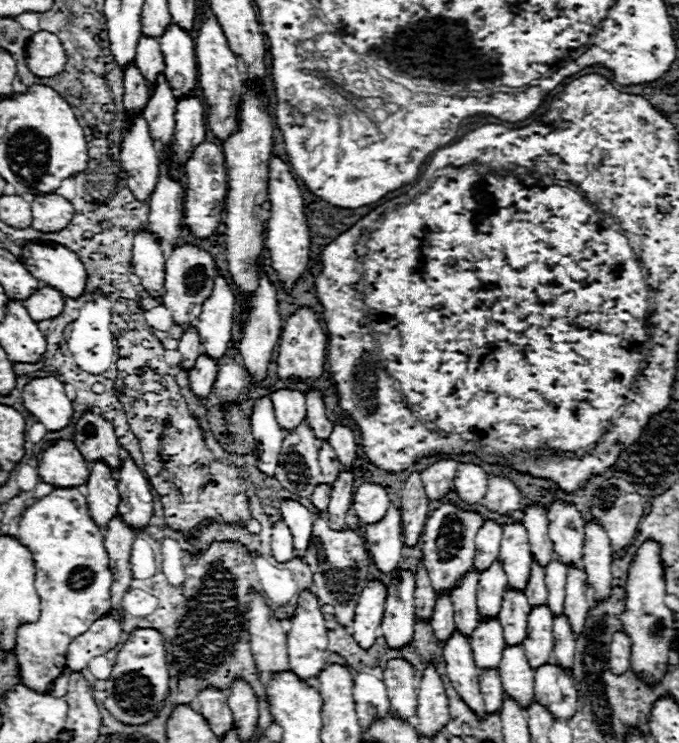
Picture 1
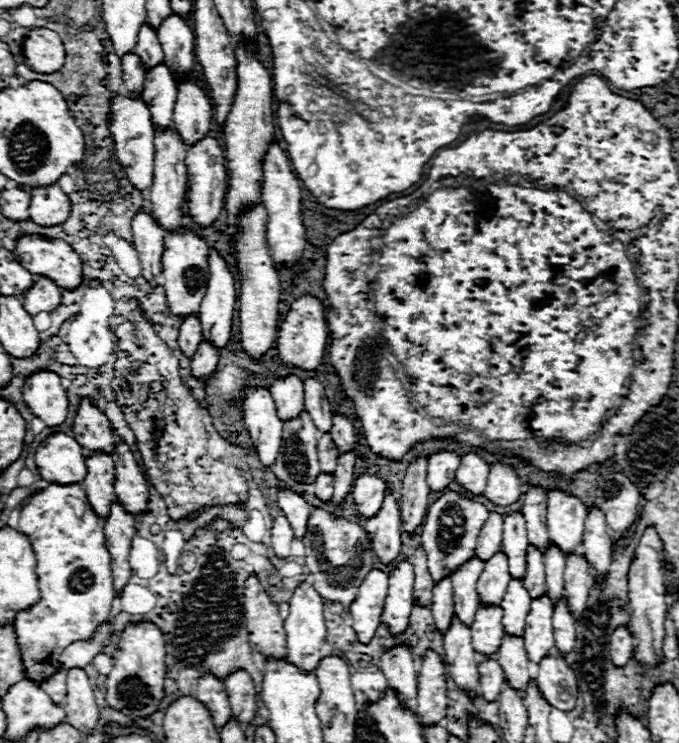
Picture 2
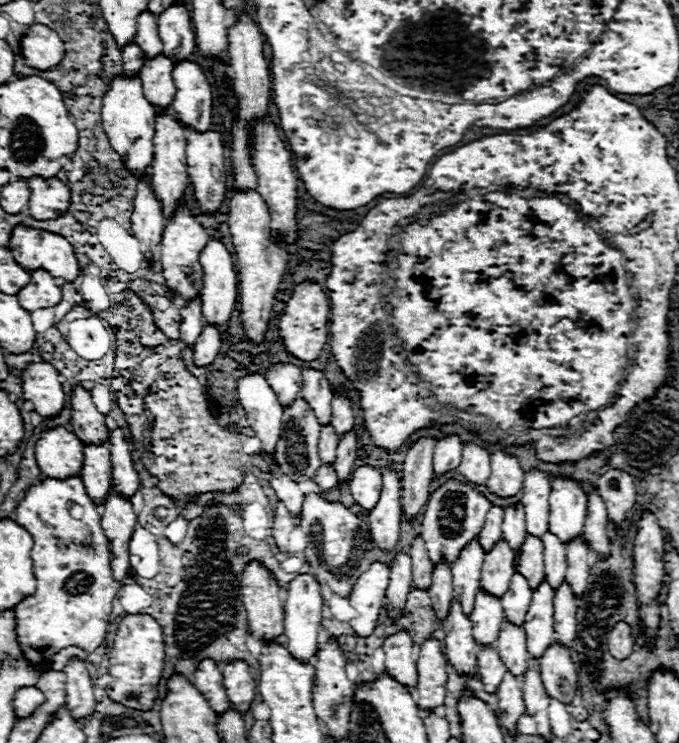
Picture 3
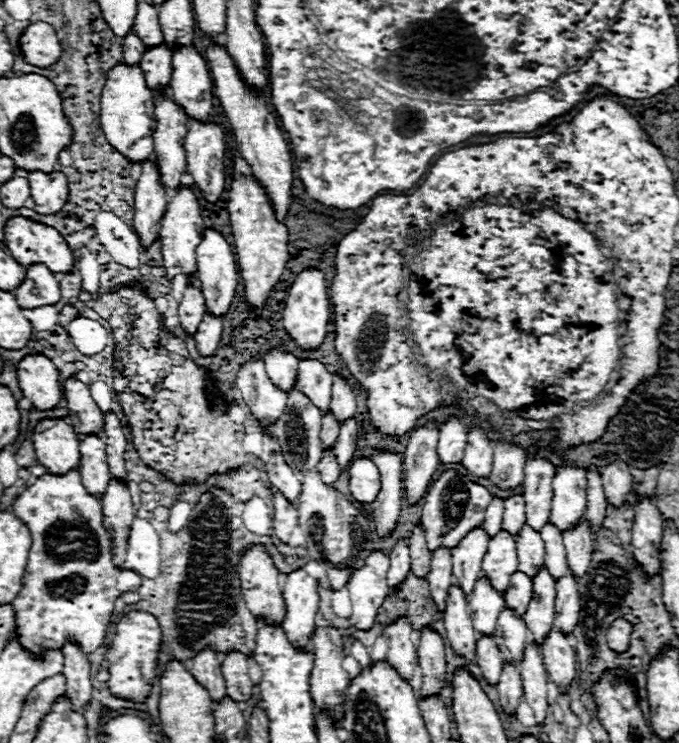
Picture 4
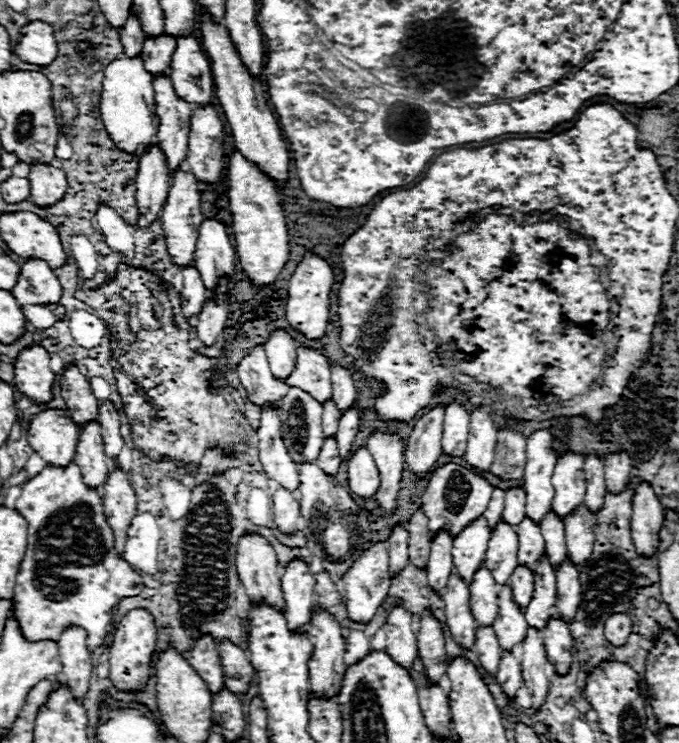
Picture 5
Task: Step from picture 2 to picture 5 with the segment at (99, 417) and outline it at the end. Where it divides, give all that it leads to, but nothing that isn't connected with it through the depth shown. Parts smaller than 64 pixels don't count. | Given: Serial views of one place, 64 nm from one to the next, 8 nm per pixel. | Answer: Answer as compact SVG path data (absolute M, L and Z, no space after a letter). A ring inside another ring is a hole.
M70 366L60 376L60 388L68 410L72 412L70 418L80 428L98 418L98 402L90 390L90 382L78 372L76 366Z

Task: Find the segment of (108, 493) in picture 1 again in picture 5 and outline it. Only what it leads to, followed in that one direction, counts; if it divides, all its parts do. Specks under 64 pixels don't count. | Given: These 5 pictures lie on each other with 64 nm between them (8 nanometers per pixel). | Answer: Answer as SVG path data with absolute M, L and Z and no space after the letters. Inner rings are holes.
M90 422L86 428L80 430L80 442L74 462L80 466L84 474L84 484L102 488L108 474L112 472L112 462L104 454L104 442L100 436L98 422Z

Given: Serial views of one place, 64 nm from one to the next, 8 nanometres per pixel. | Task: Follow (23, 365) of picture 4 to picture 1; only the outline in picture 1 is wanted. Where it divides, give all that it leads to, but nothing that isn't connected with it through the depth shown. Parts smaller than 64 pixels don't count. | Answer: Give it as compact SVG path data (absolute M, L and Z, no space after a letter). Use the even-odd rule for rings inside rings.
M48 376L32 380L24 388L22 398L26 410L36 416L36 420L42 422L48 432L66 428L74 416L74 408L64 392L64 384L56 378Z

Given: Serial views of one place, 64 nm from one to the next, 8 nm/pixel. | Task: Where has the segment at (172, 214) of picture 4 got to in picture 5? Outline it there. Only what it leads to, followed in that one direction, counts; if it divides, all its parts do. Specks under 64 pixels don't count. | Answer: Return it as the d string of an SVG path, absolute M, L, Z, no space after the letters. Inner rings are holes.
M176 170L172 178L172 188L166 198L166 206L160 212L160 220L164 222L164 242L168 242L168 254L172 254L172 262L176 266L186 268L194 266L194 250L196 250L196 238L198 228L204 222L204 216L200 212L200 194L198 194L198 182L194 174Z

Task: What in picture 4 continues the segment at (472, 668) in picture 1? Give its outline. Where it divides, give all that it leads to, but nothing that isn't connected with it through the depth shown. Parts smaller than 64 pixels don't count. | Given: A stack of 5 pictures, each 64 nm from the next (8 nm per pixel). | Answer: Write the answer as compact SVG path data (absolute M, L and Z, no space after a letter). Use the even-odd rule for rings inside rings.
M454 584L448 592L444 626L446 626L446 638L452 646L452 652L464 658L466 662L474 662L478 634L474 632L472 618L468 614L468 602L458 584Z

